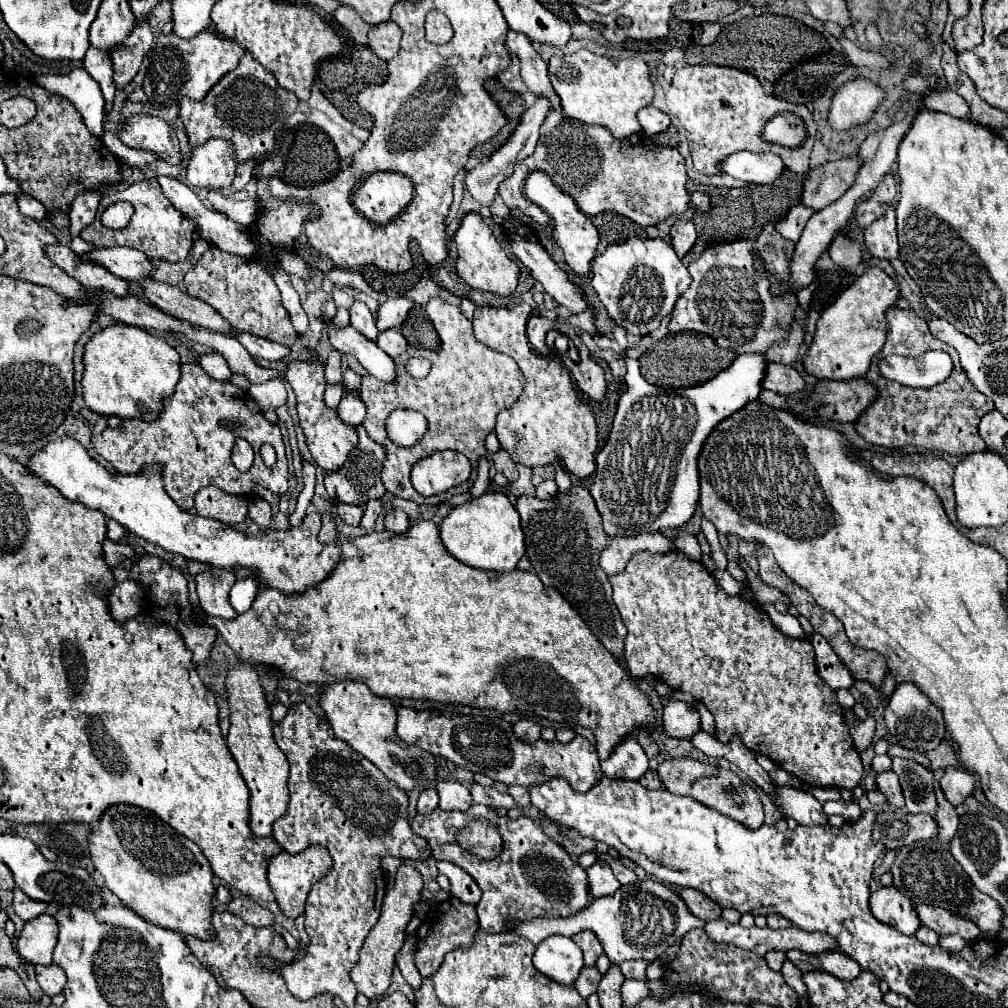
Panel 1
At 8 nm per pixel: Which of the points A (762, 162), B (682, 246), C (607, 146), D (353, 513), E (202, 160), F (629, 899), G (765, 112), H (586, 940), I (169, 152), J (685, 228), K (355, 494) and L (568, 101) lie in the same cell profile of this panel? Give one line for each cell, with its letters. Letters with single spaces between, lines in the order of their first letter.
A
B J
C
D
E
F
G
H
I
K
L

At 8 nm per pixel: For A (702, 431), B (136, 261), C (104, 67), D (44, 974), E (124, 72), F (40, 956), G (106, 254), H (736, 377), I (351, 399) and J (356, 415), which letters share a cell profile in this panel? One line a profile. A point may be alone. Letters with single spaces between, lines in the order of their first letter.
A H
B G
C
D
E
F
I J

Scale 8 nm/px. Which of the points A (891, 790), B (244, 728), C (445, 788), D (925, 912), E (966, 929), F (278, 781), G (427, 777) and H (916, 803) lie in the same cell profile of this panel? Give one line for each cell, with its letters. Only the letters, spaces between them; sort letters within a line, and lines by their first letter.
A
B F
C
D E
G
H

